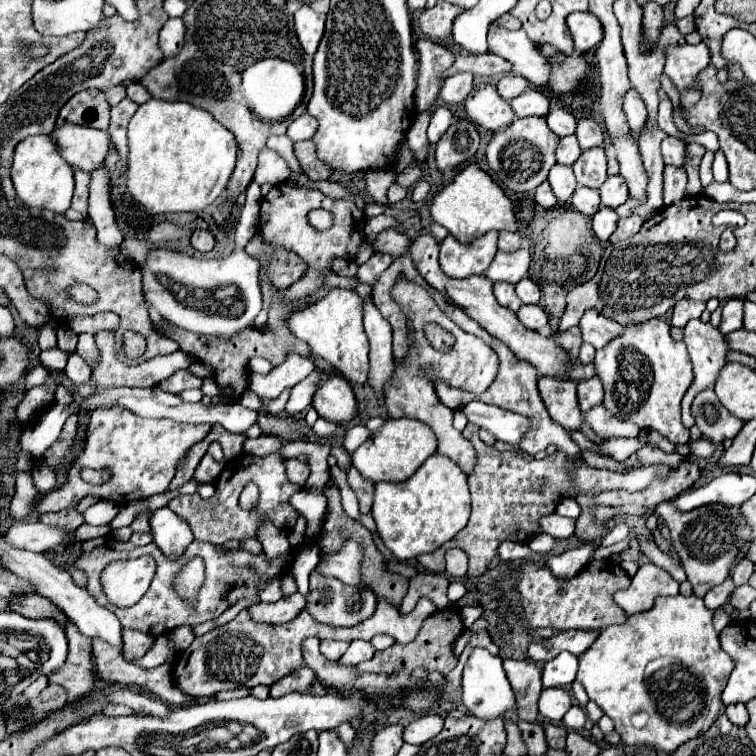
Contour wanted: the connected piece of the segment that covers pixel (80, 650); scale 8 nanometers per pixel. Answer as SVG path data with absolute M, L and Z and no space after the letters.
M71 619L65 623L69 639L69 655L65 663L49 675L49 683L57 683L67 691L69 703L77 703L95 691L93 661L91 661L91 639L81 635Z

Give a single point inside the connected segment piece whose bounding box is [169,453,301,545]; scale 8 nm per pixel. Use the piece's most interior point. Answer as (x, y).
(222, 520)

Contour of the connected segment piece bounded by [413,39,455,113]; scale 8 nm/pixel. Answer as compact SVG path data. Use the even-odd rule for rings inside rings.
M417 39L415 51L419 57L419 69L417 69L417 89L413 97L415 97L417 113L423 113L435 103L439 87L443 83L439 79L439 73L451 67L451 63L455 61L455 55L443 45L433 43L429 39Z

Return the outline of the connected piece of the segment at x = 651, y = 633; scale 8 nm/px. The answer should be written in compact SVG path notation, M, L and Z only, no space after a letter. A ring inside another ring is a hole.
M697 595L659 597L653 609L627 617L621 625L607 627L597 641L579 655L577 681L583 683L591 701L613 719L621 741L631 747L653 747L673 753L681 743L699 737L725 711L721 693L735 667L733 659L721 649L719 635L713 629L713 611ZM635 713L647 713L649 721L637 721Z

